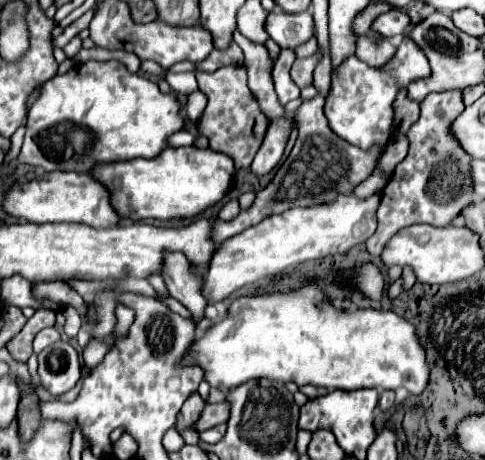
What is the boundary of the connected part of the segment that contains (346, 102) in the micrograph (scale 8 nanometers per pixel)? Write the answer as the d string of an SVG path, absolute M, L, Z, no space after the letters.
M404 36L388 68L368 68L368 64L364 64L362 60L350 56L340 68L336 68L336 72L332 72L332 90L324 106L324 114L330 122L330 128L340 138L360 148L386 144L390 138L392 100L396 98L396 92L400 88L406 88L408 82L428 76L428 72L430 68L424 52L420 52L420 48L416 48L416 44L408 40L408 36Z

